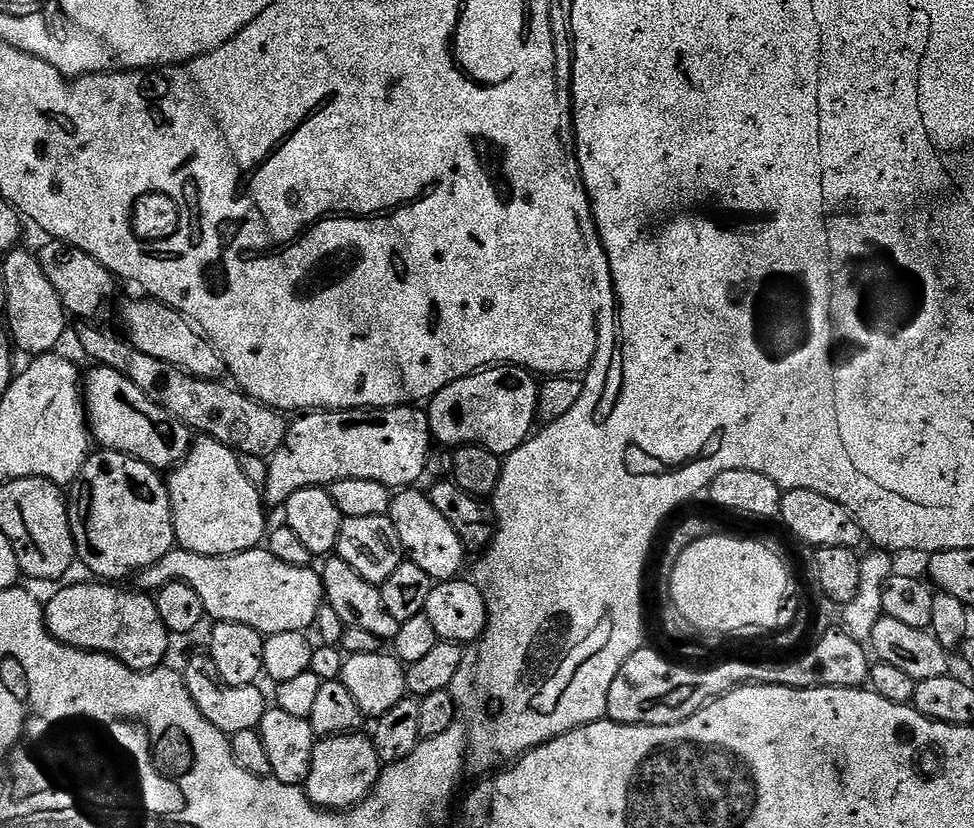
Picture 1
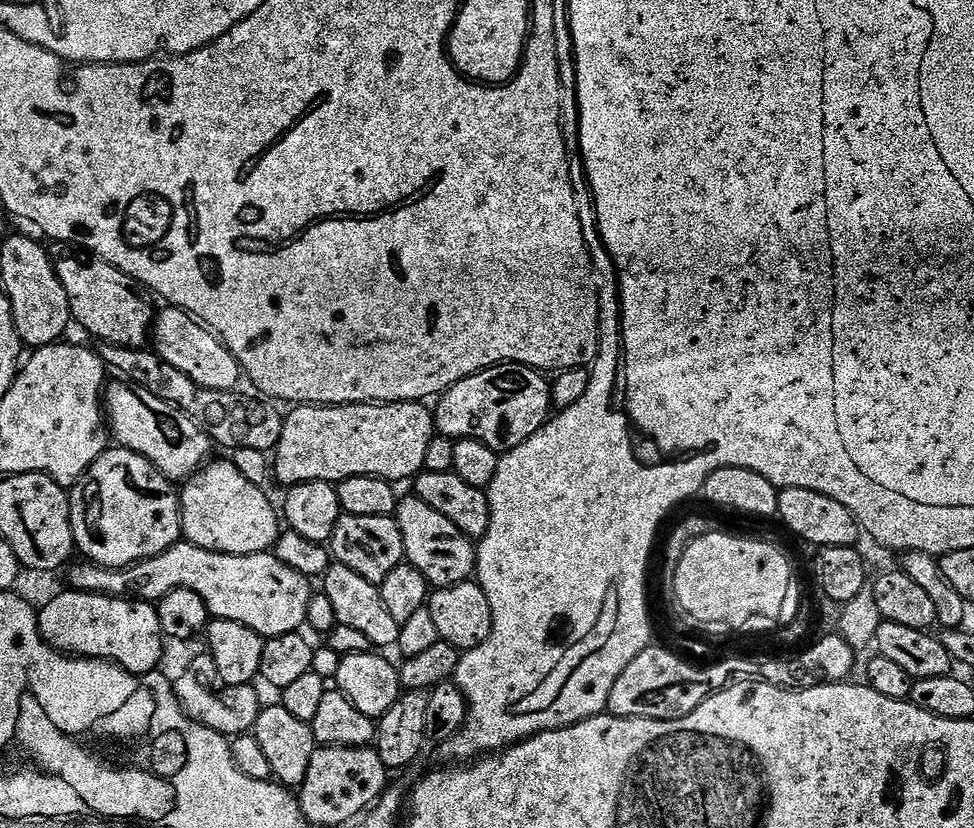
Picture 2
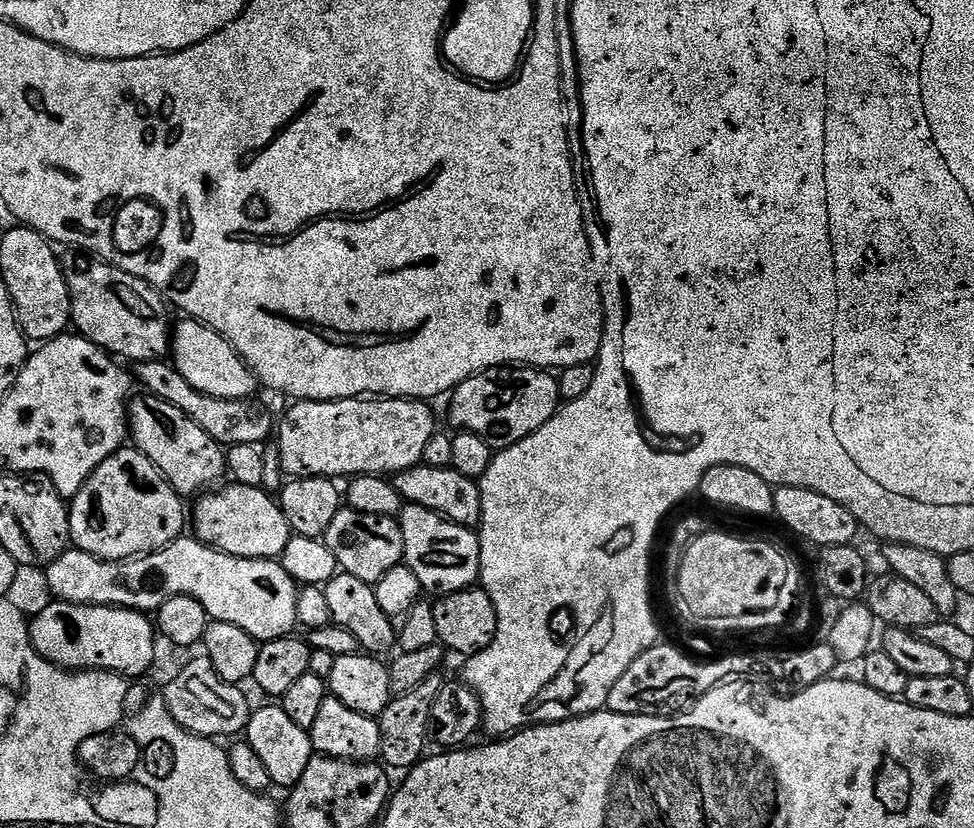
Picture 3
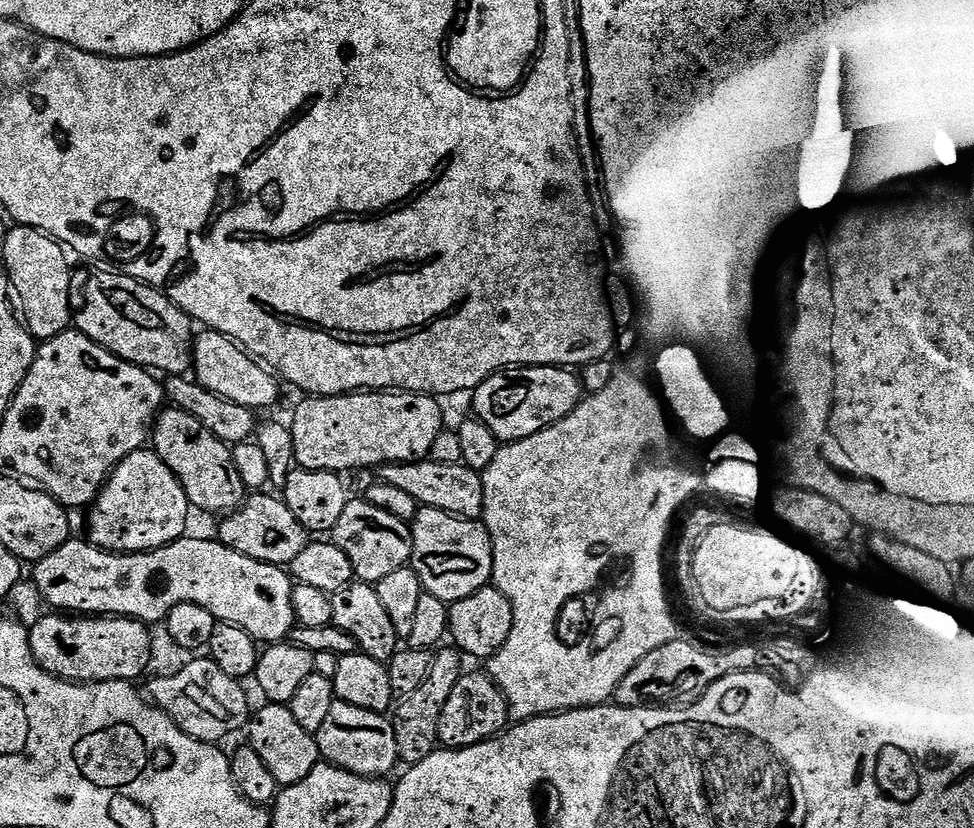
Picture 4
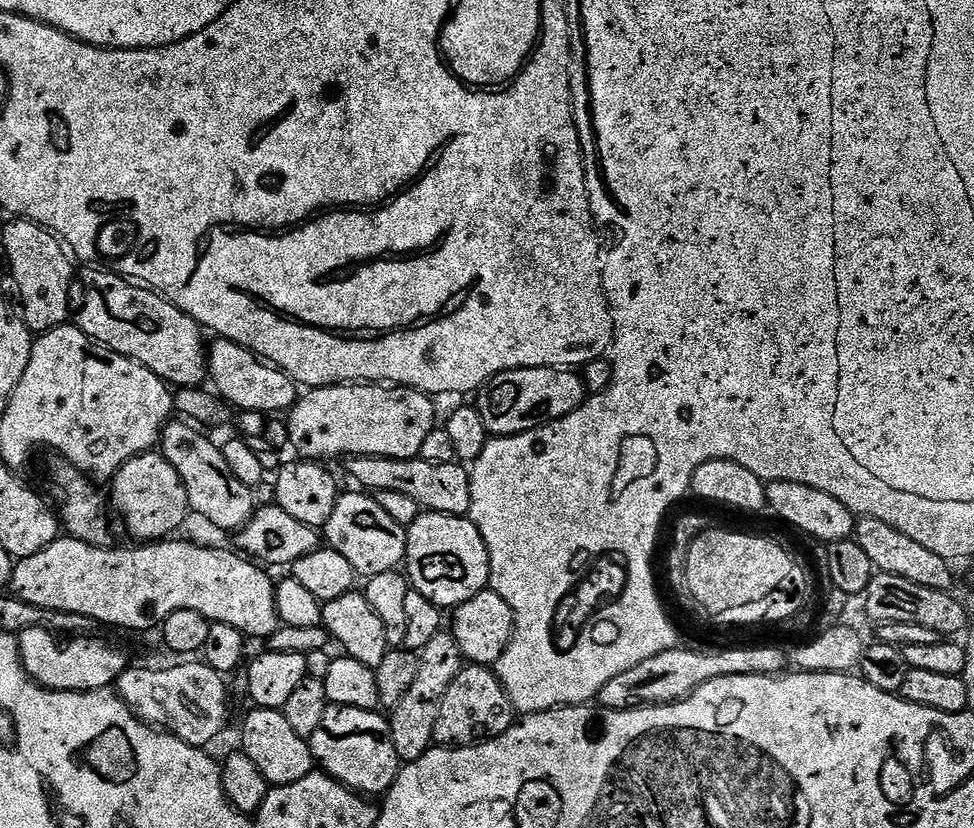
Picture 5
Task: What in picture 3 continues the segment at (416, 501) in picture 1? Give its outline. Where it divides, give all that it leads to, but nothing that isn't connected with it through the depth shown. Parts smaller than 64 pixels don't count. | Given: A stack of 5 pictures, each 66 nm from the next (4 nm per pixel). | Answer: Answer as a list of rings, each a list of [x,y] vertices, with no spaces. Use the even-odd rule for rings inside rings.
[[[405,503],[398,517],[402,538],[404,539],[404,563],[414,574],[418,574],[418,582],[425,593],[433,592],[433,597],[448,596],[451,592],[461,592],[463,588],[471,588],[480,579],[480,538],[473,529],[456,524],[426,506]]]

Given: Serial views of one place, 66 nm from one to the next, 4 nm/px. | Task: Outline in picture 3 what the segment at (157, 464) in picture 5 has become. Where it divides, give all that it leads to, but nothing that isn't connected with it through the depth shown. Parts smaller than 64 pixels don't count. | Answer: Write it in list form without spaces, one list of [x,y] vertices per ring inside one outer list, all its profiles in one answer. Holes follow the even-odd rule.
[[[125,446],[106,458],[106,462],[94,470],[78,495],[71,497],[72,540],[75,547],[94,554],[99,560],[130,560],[134,556],[147,556],[149,552],[157,552],[180,539],[185,531],[183,503],[185,501],[180,493],[146,454],[142,454],[135,446]]]

